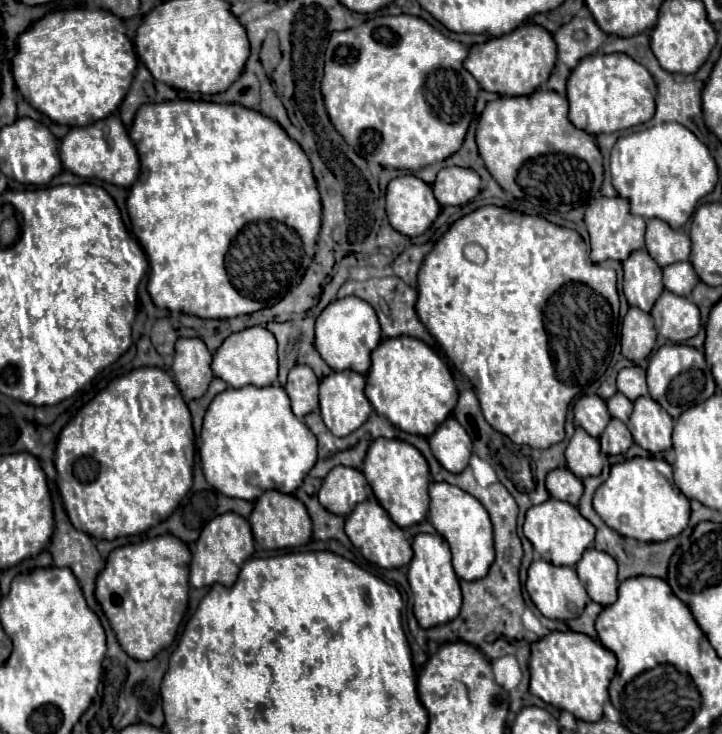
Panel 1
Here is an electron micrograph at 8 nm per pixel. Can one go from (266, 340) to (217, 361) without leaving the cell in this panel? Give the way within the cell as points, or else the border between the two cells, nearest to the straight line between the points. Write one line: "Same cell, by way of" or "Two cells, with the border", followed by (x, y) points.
Same cell, by way of (250, 351)

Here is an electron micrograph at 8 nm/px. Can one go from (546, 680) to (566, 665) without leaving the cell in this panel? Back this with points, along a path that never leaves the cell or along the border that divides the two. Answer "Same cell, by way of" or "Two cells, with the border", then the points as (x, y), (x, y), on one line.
Same cell, by way of (554, 689)

